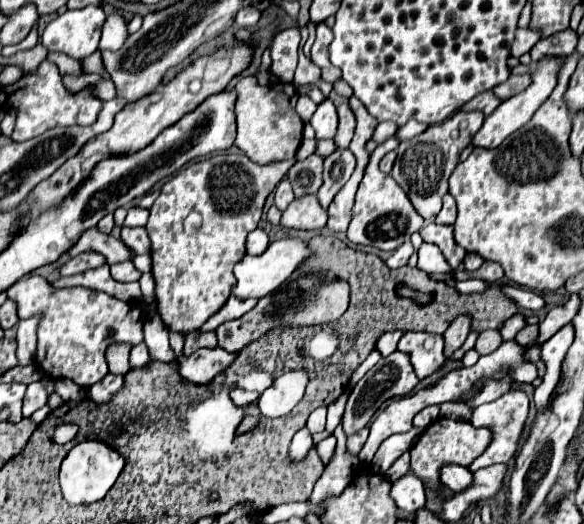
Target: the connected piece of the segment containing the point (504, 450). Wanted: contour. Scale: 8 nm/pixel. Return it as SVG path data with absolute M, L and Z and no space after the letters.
M519 391L519 417L501 417L501 419L473 419L473 427L487 427L493 437L489 447L469 465L475 473L477 469L489 467L493 463L507 463L515 457L519 447L519 437L527 419L529 399L525 393Z

